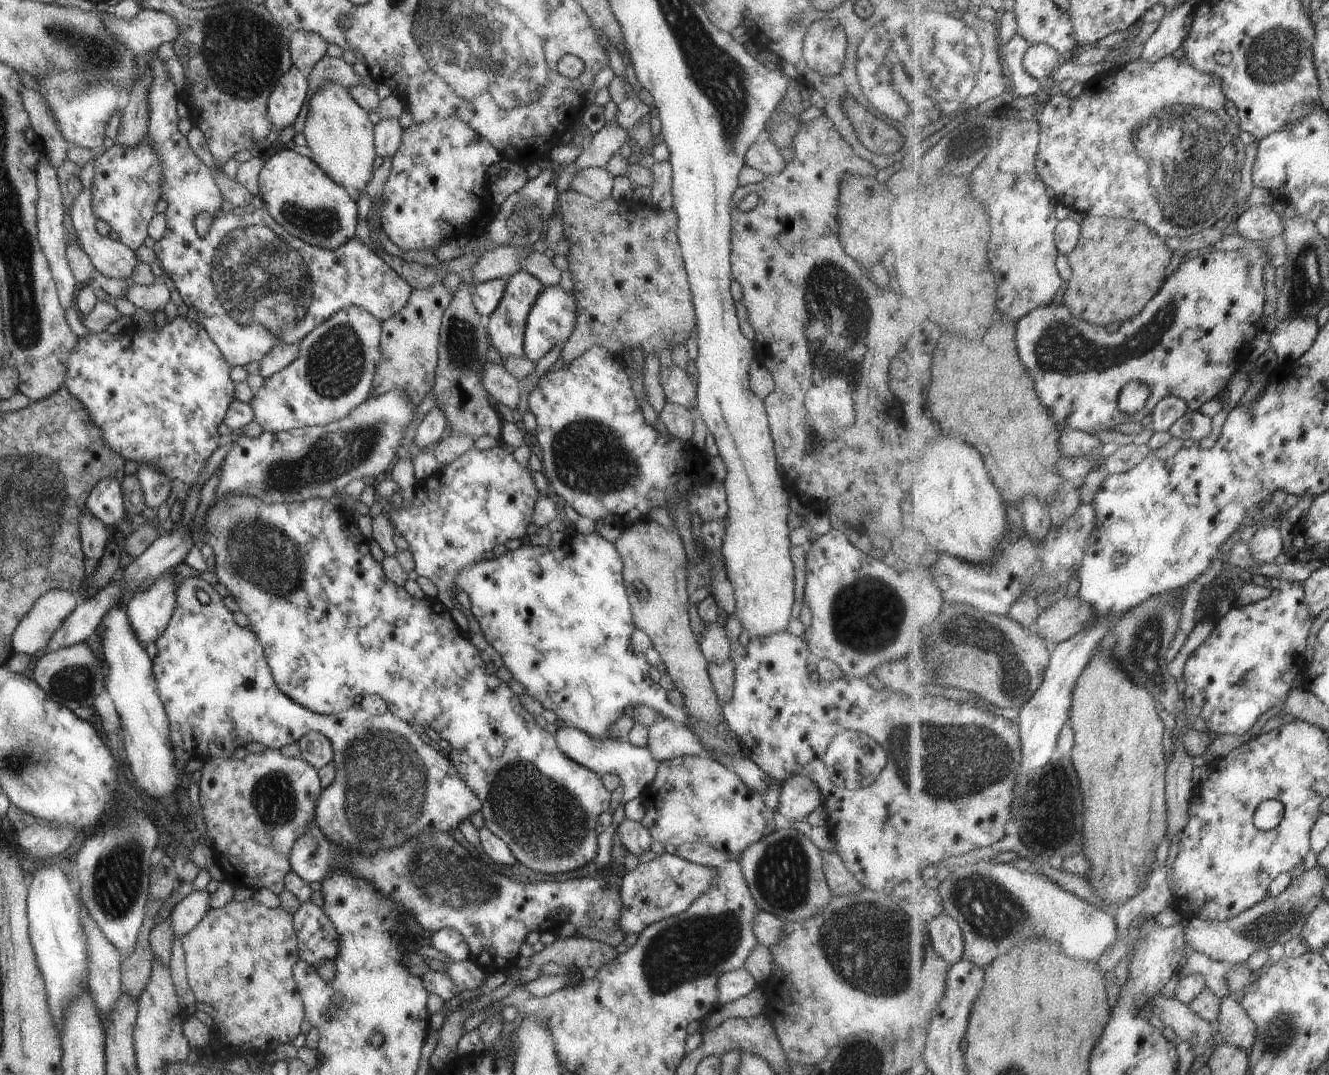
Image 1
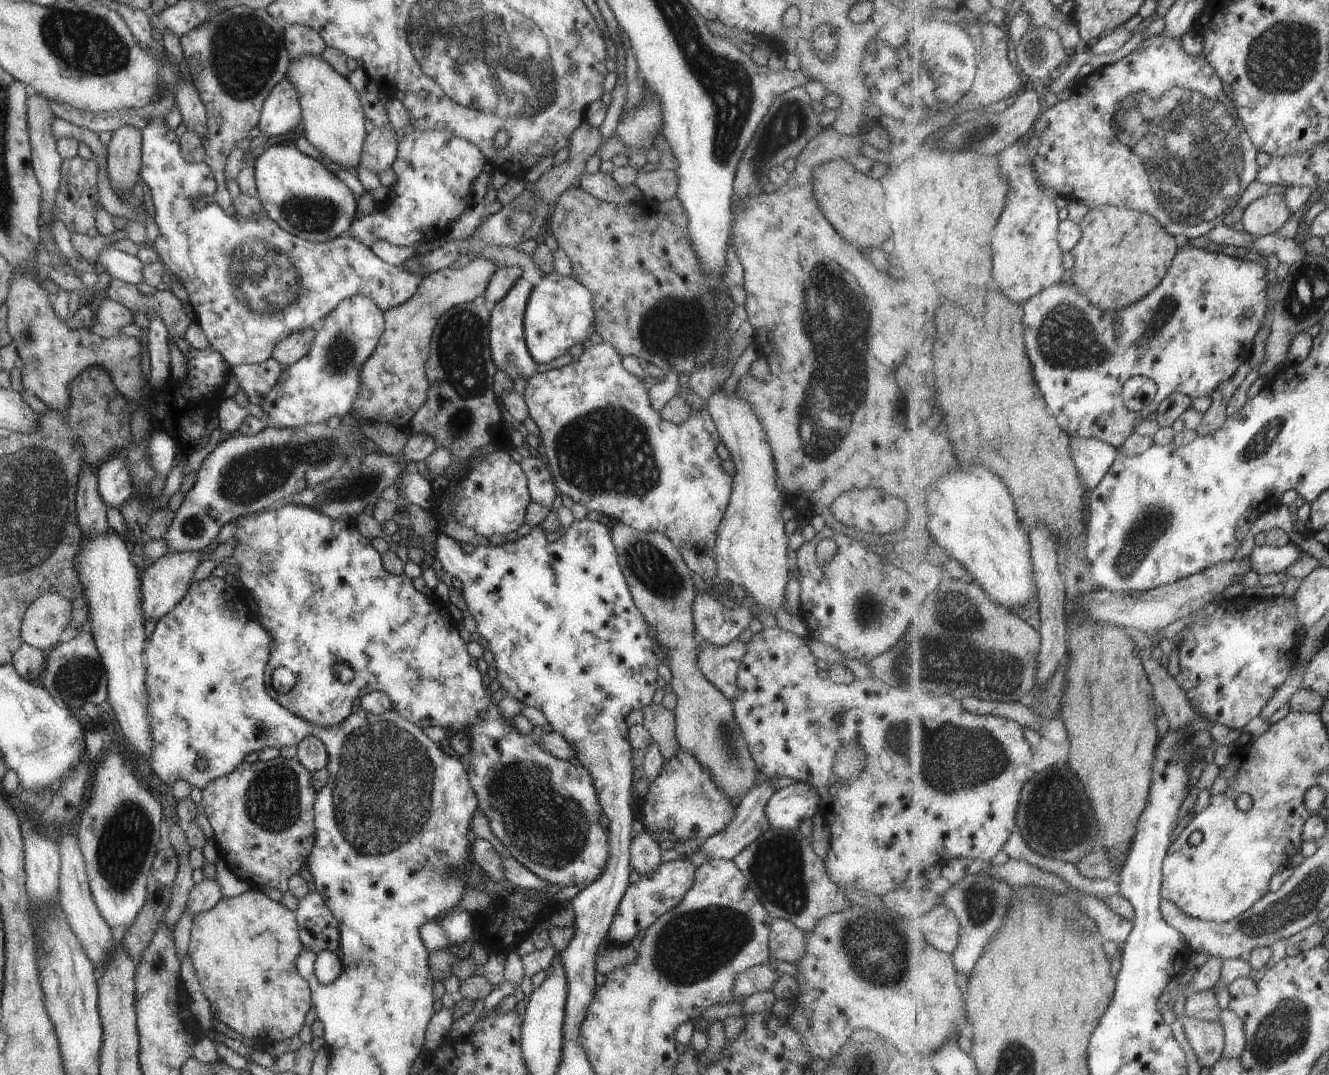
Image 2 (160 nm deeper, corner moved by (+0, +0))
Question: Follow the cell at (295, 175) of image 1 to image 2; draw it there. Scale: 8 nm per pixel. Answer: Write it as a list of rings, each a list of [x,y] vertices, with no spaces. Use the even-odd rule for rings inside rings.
[[[293,143],[269,146],[254,161],[257,200],[281,230],[305,241],[329,242],[344,235],[356,214],[353,192],[319,160],[296,150]]]

